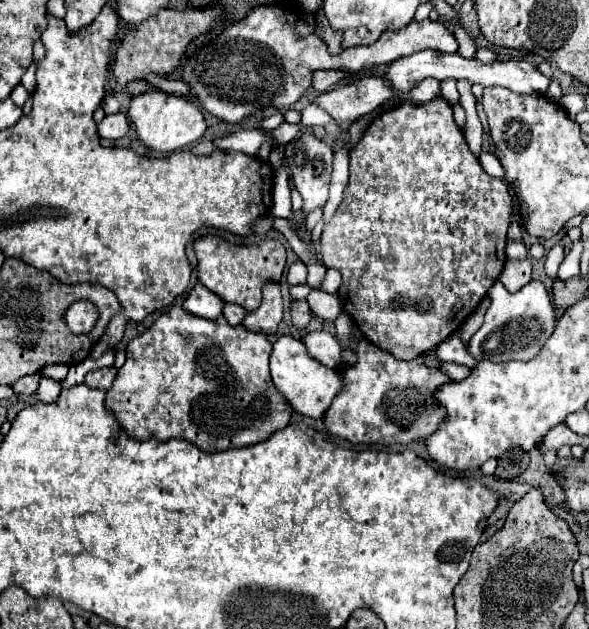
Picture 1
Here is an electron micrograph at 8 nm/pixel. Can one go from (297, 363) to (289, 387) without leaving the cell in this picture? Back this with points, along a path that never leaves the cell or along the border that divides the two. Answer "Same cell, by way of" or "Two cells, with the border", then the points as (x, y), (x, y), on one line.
Same cell, by way of (299, 372)

